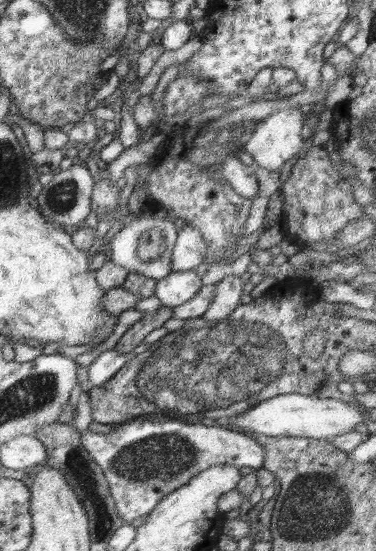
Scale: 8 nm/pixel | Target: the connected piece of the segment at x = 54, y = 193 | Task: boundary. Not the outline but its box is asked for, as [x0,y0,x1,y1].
[37,166,94,229]

